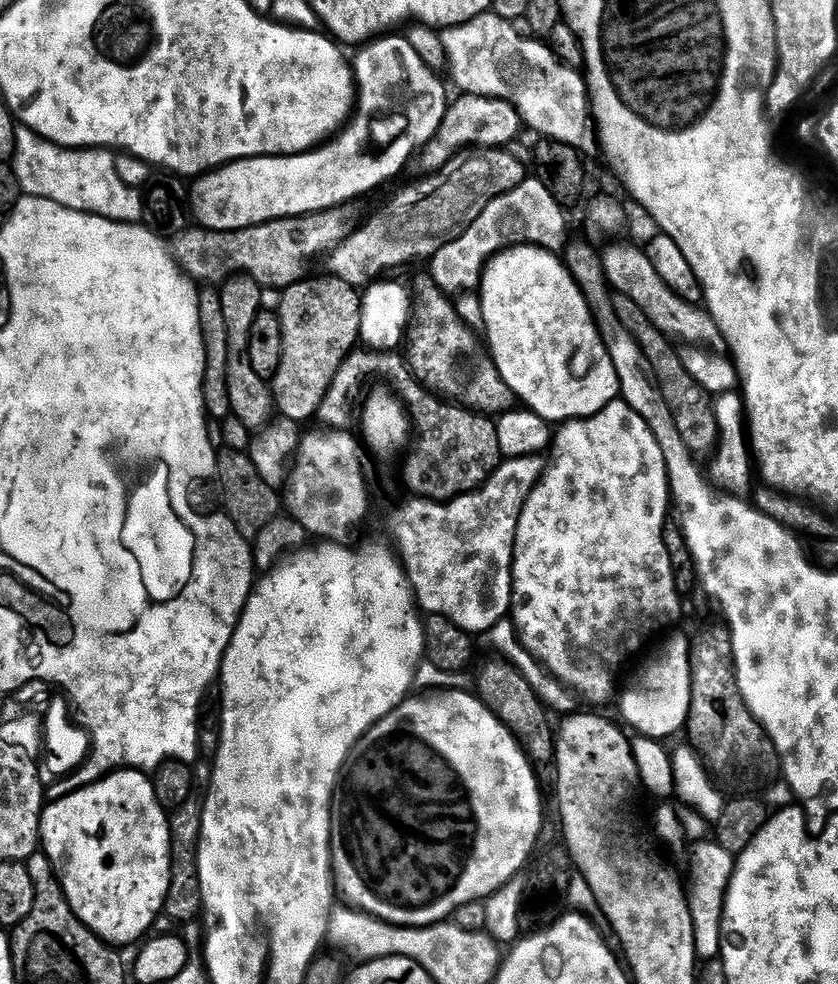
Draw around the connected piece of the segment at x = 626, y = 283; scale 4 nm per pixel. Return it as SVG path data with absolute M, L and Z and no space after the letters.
M612 248L603 253L604 273L608 276L608 283L619 295L630 298L630 302L638 302L642 314L650 318L650 322L670 338L681 336L684 342L695 342L700 346L712 346L715 340L721 339L718 326L712 317L708 315L703 307L688 304L681 298L675 296L662 282L660 275L654 270L647 251L627 252L624 248Z

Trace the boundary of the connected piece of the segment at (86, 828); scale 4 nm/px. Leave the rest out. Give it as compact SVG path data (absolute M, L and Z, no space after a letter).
M121 770L110 772L107 776L88 784L85 788L62 797L60 800L53 800L40 813L40 842L42 851L52 863L60 881L60 888L64 896L70 902L74 914L83 922L95 936L109 946L116 944L132 944L135 940L143 941L153 931L153 924L164 911L164 903L170 890L170 874L172 873L172 825L169 813L158 802L154 794L152 780L145 773L135 770Z

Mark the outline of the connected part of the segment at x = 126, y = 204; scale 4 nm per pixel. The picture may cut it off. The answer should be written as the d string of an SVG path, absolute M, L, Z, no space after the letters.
M23 126L17 127L14 132L15 151L10 161L12 170L15 172L18 182L20 183L20 191L25 196L37 196L38 198L46 198L50 202L58 202L58 206L66 206L70 210L78 210L79 212L89 212L95 216L104 216L108 220L120 220L123 224L139 224L144 218L144 206L142 196L139 191L130 186L126 186L126 182L122 182L122 178L118 178L118 166L116 165L116 156L106 148L63 148L57 144L44 140L38 134L34 134L30 129Z

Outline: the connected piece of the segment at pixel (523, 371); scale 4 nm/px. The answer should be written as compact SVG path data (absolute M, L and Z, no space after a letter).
M517 244L515 248L506 248L496 253L482 269L478 295L482 308L482 318L484 319L482 332L486 337L486 347L492 354L492 360L498 366L498 374L502 374L506 386L510 386L513 397L519 403L521 400L524 403L521 405L527 411L540 416L541 419L547 422L554 422L554 420L560 420L559 422L585 420L587 416L598 414L606 405L611 404L613 400L619 397L620 383L618 382L618 374L614 374L614 362L610 362L610 354L598 334L596 323L592 321L592 315L586 306L586 298L578 290L574 278L569 274L567 266L557 253L547 252L544 248L535 248L532 244Z

